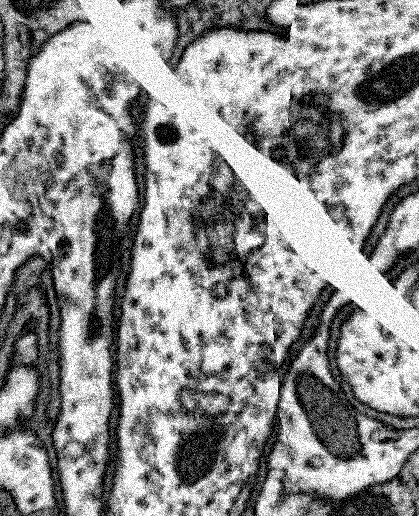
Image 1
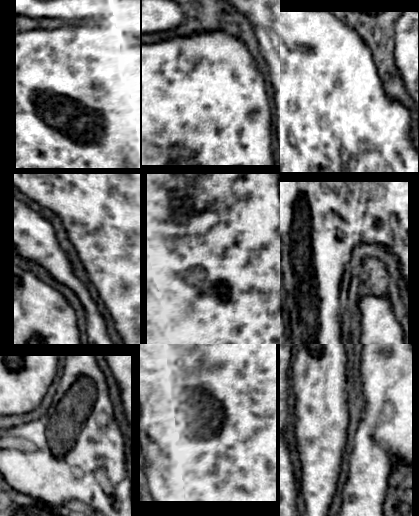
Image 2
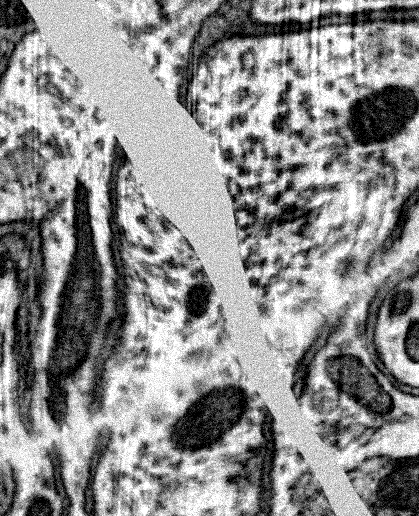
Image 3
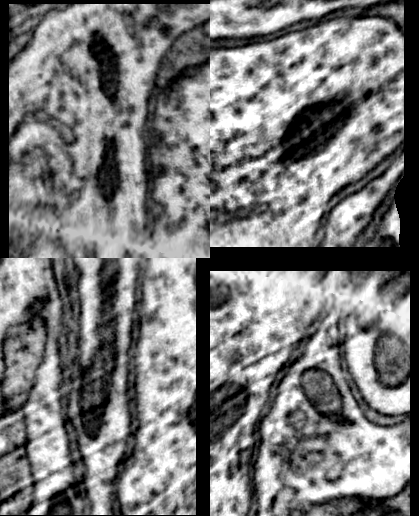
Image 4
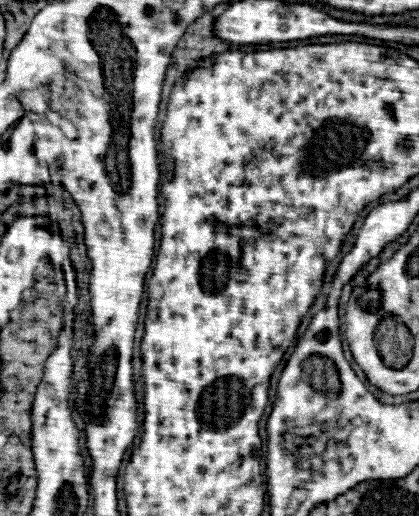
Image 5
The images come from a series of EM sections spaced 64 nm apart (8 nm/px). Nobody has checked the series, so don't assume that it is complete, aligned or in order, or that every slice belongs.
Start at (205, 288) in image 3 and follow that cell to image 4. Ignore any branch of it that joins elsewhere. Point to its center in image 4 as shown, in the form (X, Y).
(286, 126)

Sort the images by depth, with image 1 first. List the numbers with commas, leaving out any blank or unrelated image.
1, 2, 3, 4, 5

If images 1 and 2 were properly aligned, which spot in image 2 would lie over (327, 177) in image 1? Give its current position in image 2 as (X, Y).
(119, 205)

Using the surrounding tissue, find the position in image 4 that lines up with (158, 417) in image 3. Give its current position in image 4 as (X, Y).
(171, 411)

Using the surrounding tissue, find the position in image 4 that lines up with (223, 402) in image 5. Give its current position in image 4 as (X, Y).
(220, 409)

